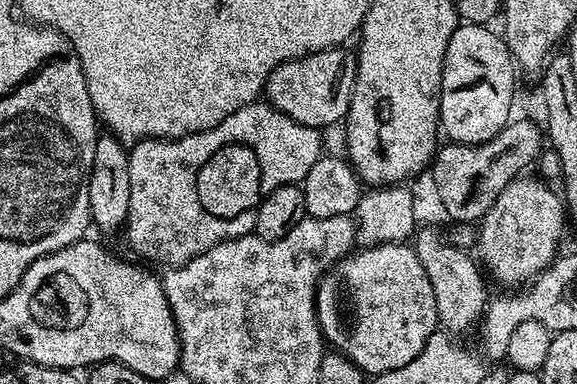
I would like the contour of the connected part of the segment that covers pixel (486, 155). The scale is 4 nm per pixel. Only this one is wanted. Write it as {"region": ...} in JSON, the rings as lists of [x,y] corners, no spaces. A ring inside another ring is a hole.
{"region":[[[518,118],[512,119],[509,123],[507,123],[502,130],[498,132],[496,136],[493,138],[489,138],[483,144],[457,144],[454,142],[447,142],[436,151],[433,157],[433,163],[430,165],[429,173],[431,172],[431,180],[435,183],[435,192],[439,195],[439,200],[443,203],[443,208],[448,212],[452,217],[450,218],[452,221],[458,222],[460,224],[475,224],[476,222],[482,221],[483,215],[486,214],[491,207],[493,206],[493,202],[497,198],[497,194],[501,194],[501,190],[505,190],[505,186],[509,186],[509,182],[513,182],[514,180],[519,179],[520,176],[524,175],[528,171],[527,168],[531,163],[534,162],[535,159],[539,156],[539,151],[542,150],[544,144],[545,148],[545,136],[541,131],[540,125],[539,128],[534,124],[531,120],[518,120]]]}

